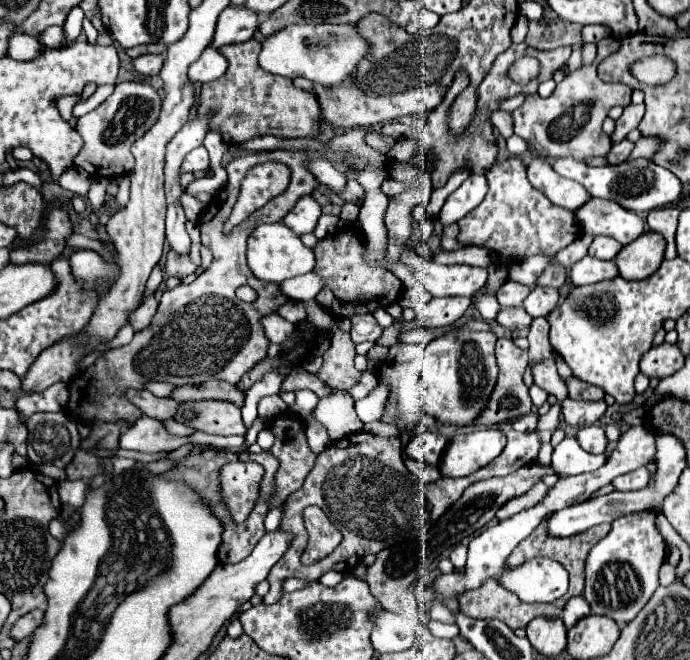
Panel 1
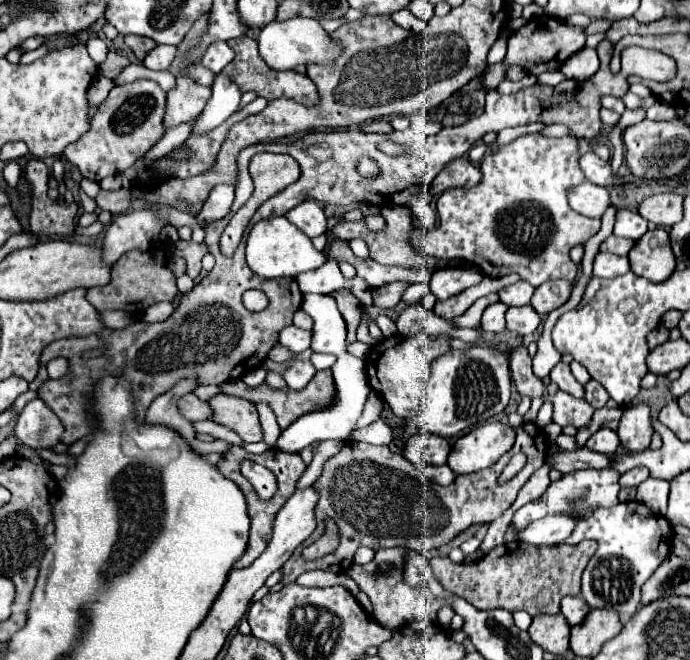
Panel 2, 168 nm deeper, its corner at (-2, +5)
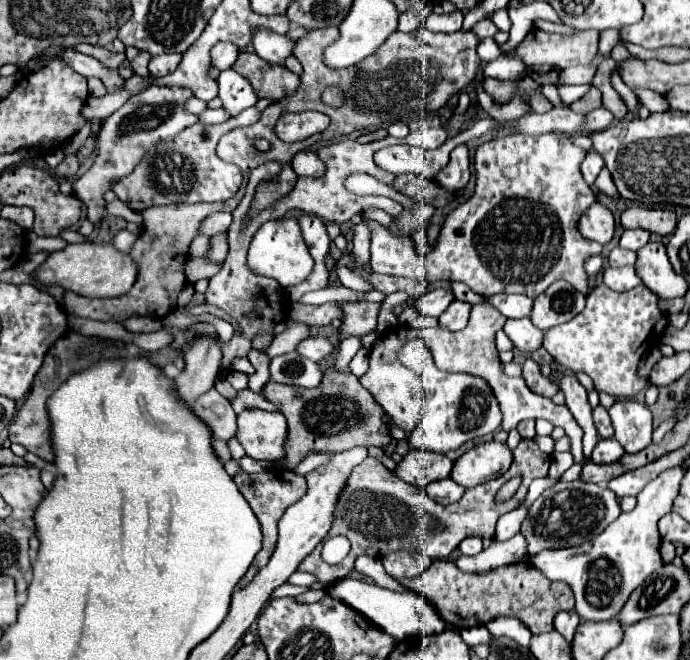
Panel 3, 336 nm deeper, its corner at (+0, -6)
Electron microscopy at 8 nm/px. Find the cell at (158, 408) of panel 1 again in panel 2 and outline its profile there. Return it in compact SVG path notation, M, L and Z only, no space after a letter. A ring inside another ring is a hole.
M195 394L181 396L181 400L177 400L177 408L181 408L181 414L183 414L189 422L207 420L207 418L211 416L209 404L207 404L207 402L201 402Z

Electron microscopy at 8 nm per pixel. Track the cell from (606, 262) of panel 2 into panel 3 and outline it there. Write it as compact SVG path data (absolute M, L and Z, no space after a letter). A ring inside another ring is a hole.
M607 267L603 271L603 283L613 289L613 291L627 291L627 289L633 289L637 285L641 285L641 279L637 277L635 269L633 267L621 267L621 269L615 269L615 267Z

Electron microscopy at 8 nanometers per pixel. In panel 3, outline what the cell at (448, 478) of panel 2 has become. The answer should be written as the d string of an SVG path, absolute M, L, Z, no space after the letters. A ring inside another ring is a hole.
M441 479L439 483L431 483L427 487L427 493L431 495L431 499L435 499L439 505L451 505L451 503L457 503L463 493L465 493L465 487L457 485L455 481L451 479Z

